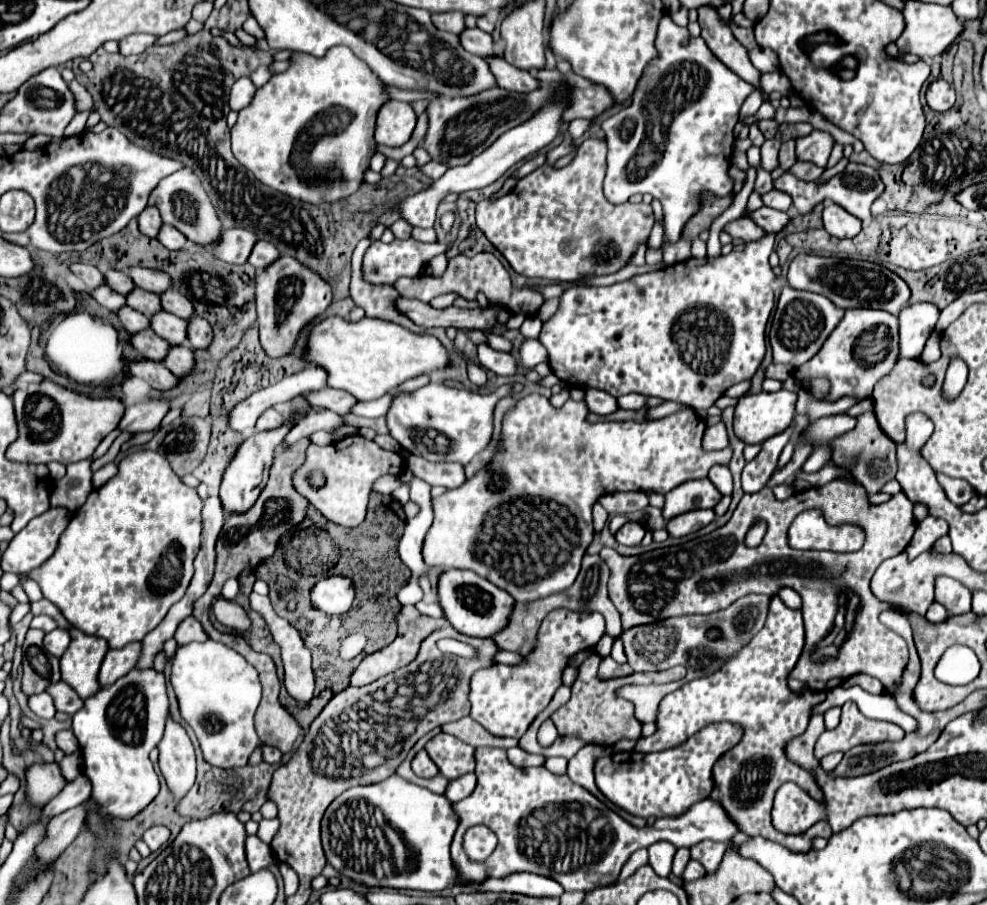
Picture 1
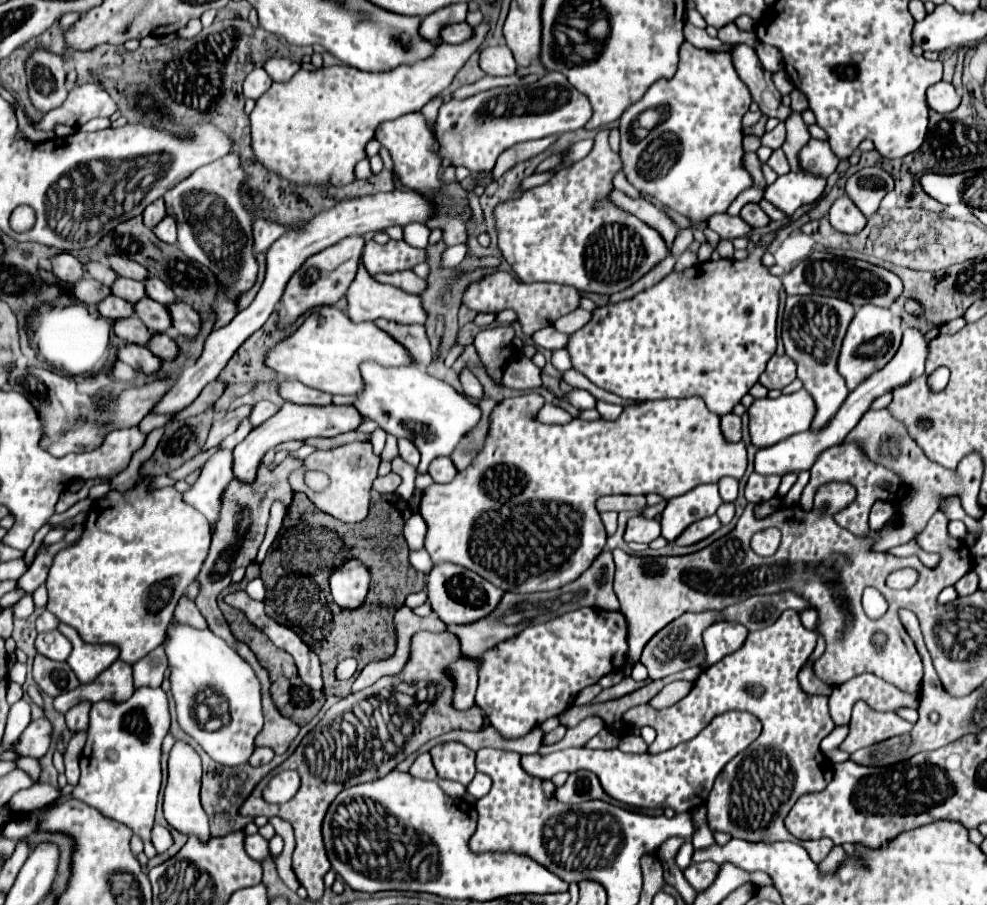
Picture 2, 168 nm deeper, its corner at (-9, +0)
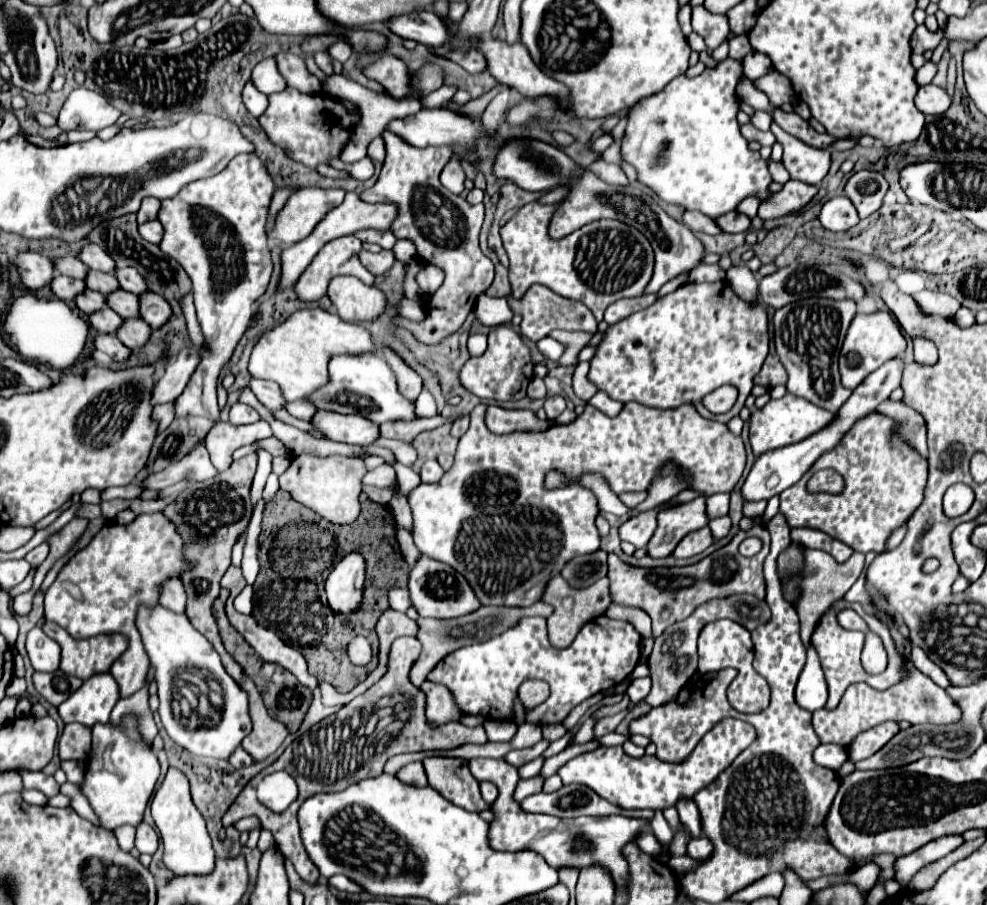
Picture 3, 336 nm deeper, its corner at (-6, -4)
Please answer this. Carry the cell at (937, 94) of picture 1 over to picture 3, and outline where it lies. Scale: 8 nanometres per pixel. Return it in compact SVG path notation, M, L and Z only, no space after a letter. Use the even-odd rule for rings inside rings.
M929 83L921 87L915 95L915 105L925 113L925 115L941 115L949 109L951 97L947 95L945 89Z

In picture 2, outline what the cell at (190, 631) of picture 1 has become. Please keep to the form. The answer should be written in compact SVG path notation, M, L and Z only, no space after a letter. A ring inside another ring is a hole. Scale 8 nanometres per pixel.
M182 597L178 607L176 607L176 613L174 613L174 619L182 625L194 625L198 629L206 629L206 619L202 617L202 613L198 611L198 607L188 599L188 597Z

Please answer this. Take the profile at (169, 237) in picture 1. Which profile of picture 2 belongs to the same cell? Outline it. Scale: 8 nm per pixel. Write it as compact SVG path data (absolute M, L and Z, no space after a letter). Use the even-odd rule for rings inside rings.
M164 217L156 227L154 233L160 237L164 243L176 243L176 221L172 217Z

